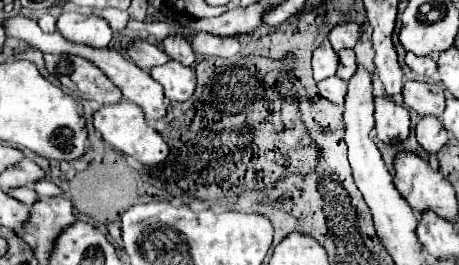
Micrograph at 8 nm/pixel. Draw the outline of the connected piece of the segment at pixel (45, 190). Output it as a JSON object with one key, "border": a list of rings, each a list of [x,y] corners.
{"border":[[[45,179],[35,181],[35,183],[33,183],[33,189],[35,189],[35,193],[37,193],[41,199],[43,199],[43,197],[57,197],[57,195],[61,195],[61,189],[57,189],[55,183],[45,181]]]}

